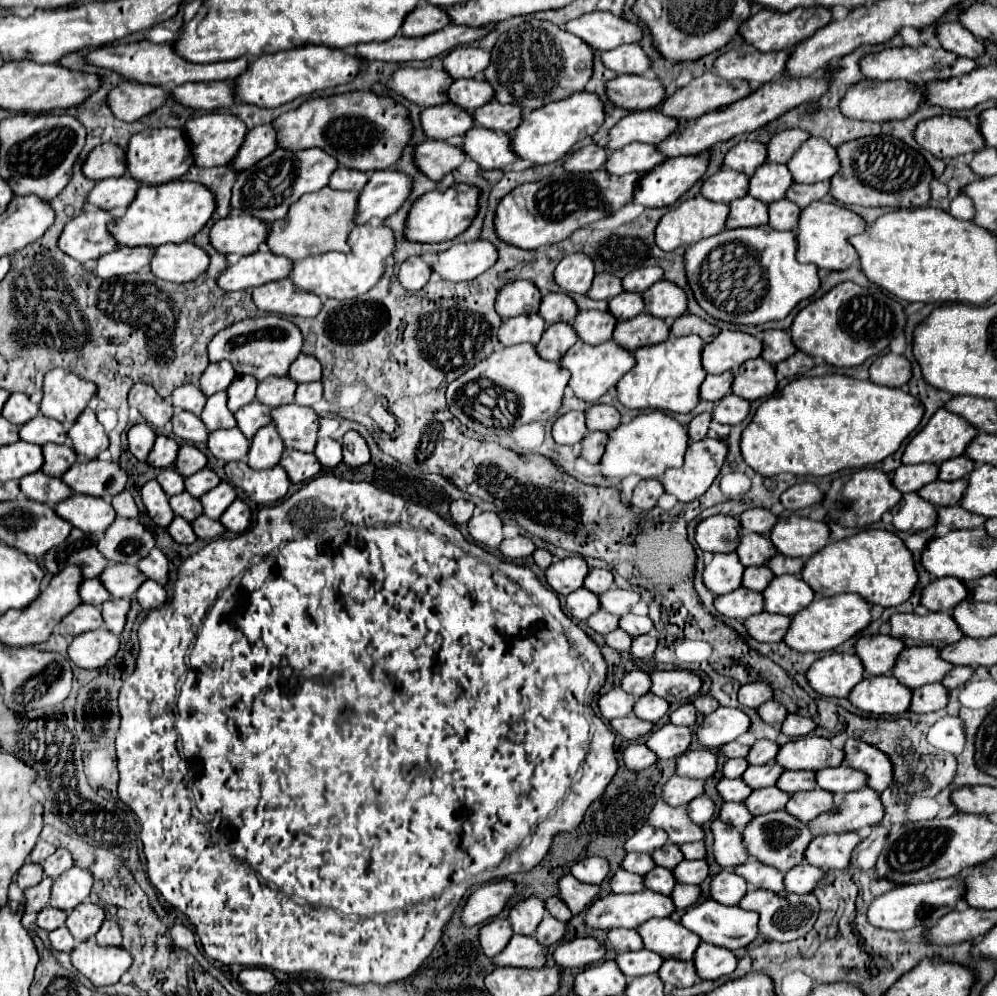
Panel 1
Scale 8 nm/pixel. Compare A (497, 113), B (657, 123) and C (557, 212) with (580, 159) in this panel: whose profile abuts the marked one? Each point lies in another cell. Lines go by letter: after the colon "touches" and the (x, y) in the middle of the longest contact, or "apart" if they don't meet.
A: apart
B: touches (604, 148)
C: touches (580, 172)

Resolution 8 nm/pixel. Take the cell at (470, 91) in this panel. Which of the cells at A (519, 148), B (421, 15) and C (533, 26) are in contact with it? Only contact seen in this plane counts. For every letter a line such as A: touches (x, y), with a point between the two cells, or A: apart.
A: apart
B: apart
C: touches (488, 84)

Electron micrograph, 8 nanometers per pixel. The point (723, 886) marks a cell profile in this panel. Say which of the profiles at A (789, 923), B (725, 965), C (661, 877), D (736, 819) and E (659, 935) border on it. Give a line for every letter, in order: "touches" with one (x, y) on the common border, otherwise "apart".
A: touches (742, 896)
B: apart
C: apart
D: apart
E: apart

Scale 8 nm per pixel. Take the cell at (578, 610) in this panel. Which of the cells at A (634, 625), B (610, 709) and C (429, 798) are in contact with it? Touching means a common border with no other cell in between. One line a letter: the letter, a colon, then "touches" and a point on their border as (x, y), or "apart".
A: apart
B: apart
C: touches (569, 615)

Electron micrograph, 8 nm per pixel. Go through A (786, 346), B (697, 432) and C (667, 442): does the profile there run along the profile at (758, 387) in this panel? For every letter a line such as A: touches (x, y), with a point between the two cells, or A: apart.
A: touches (767, 361)
B: apart
C: apart

